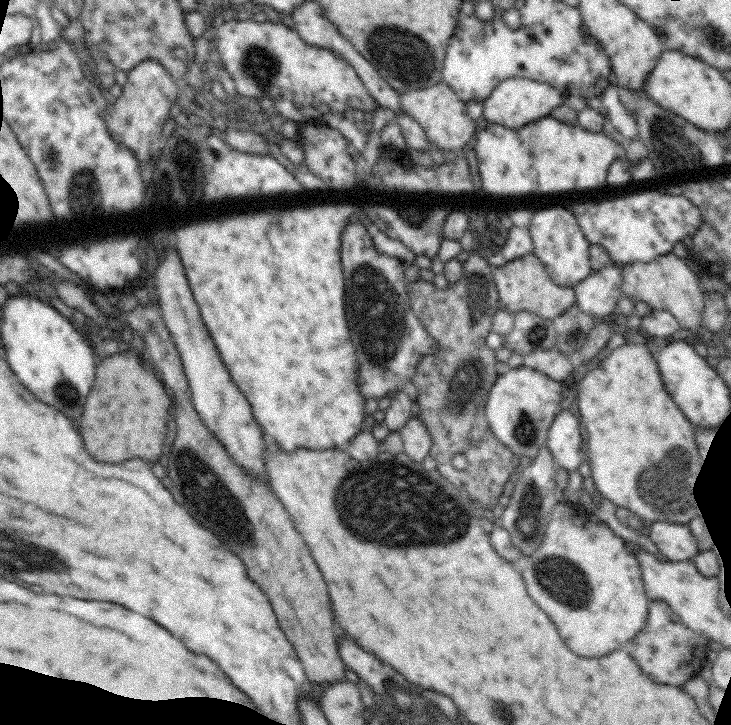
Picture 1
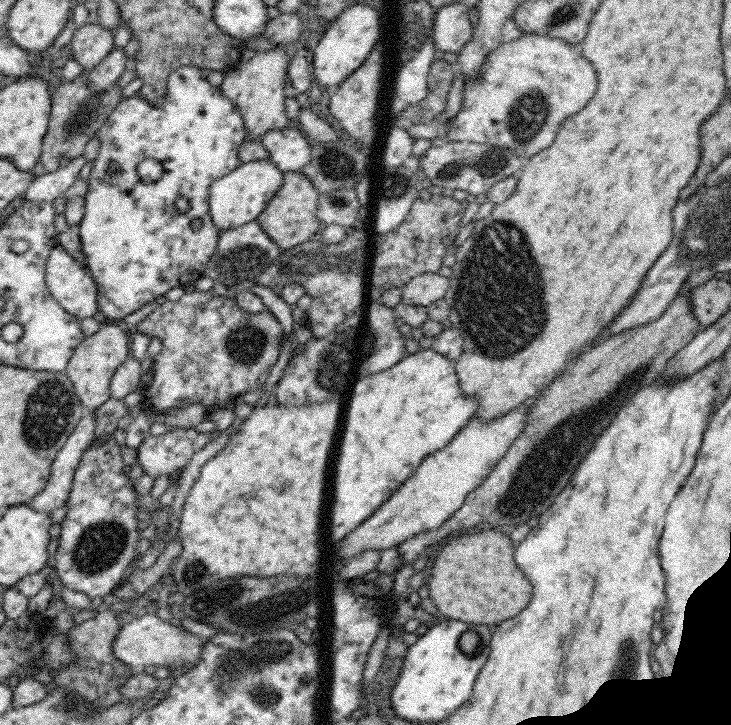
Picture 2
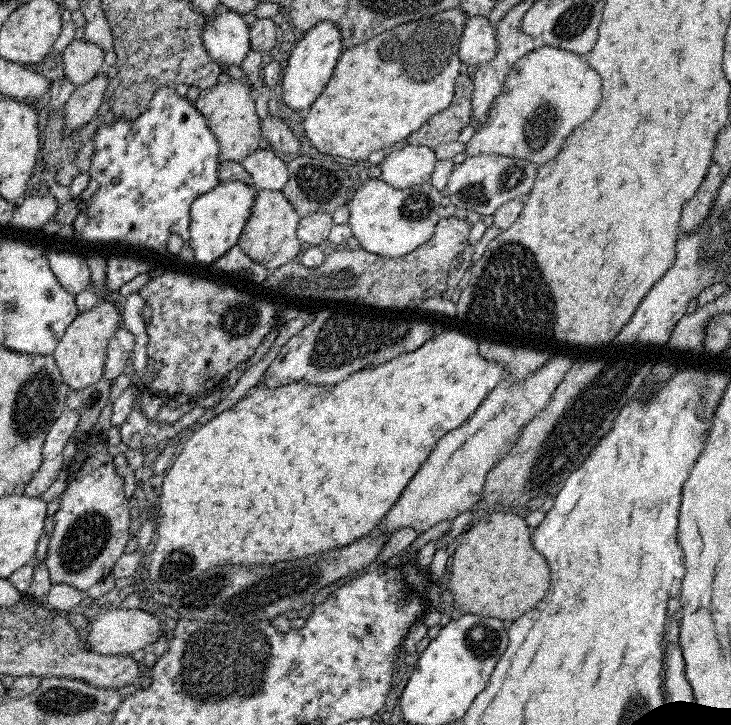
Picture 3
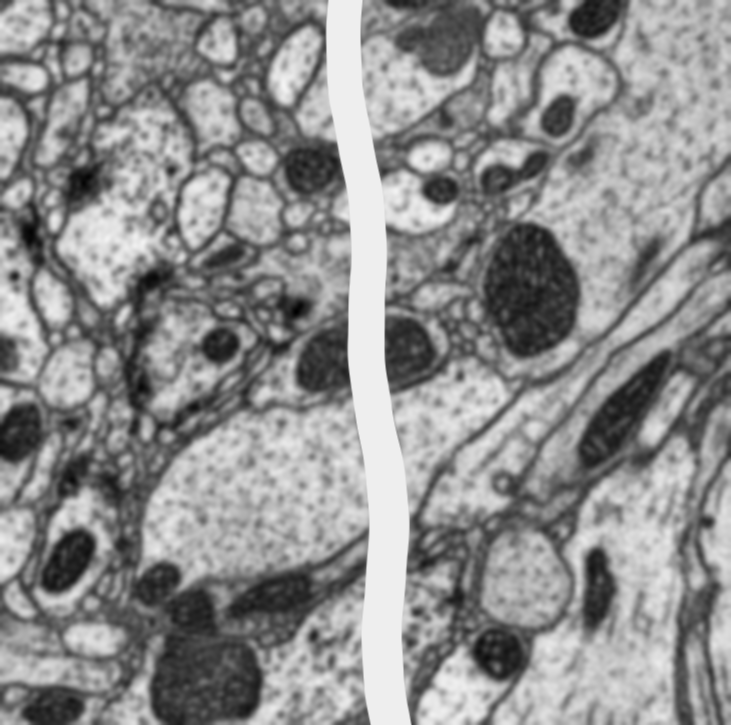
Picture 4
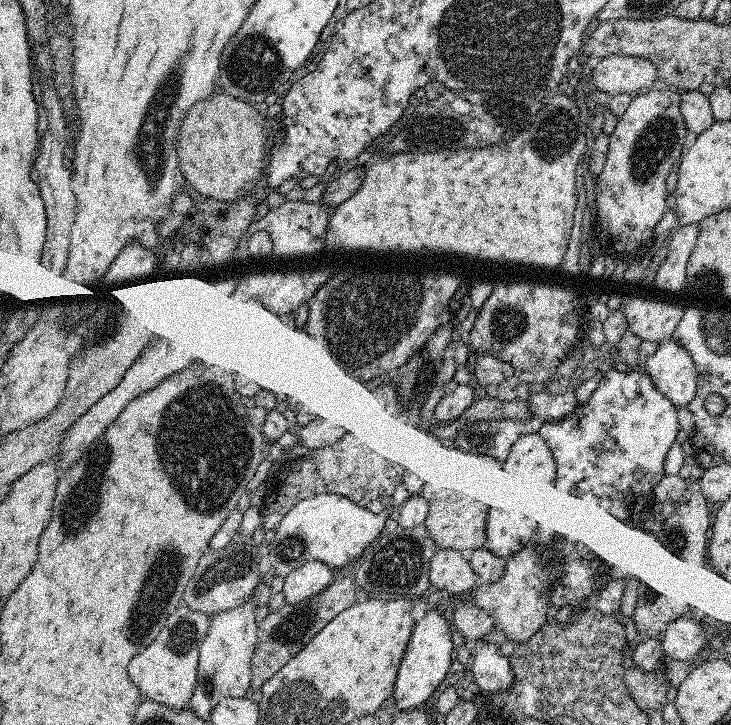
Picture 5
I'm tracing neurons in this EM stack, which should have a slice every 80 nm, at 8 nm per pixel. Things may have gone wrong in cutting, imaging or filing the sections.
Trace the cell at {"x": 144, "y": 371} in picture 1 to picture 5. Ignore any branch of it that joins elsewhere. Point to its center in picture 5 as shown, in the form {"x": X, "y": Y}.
{"x": 222, "y": 150}

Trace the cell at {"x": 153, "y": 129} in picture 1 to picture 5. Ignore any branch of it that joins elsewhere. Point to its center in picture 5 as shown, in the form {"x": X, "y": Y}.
{"x": 631, "y": 73}

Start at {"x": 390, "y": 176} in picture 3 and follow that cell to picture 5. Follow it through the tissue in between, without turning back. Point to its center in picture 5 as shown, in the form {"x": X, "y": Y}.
{"x": 307, "y": 580}

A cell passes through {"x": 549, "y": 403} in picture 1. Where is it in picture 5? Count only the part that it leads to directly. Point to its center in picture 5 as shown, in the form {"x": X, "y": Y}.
{"x": 329, "y": 527}

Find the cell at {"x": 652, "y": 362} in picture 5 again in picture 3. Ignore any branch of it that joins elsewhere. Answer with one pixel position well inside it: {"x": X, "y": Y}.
{"x": 70, "y": 267}

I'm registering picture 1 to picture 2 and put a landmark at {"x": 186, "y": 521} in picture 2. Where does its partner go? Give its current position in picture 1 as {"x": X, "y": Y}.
{"x": 263, "y": 158}

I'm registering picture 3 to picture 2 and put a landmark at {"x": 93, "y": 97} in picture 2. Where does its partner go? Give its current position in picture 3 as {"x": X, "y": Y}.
{"x": 82, "y": 112}

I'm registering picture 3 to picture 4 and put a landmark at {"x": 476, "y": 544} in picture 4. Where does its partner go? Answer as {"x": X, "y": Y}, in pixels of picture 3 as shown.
{"x": 457, "y": 535}

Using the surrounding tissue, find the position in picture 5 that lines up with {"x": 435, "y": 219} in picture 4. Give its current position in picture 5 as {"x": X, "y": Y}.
{"x": 307, "y": 515}

